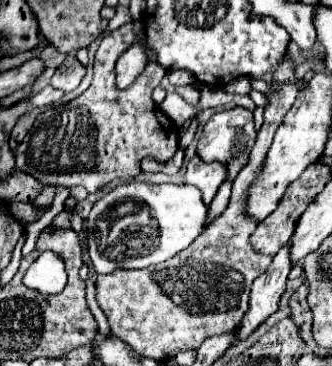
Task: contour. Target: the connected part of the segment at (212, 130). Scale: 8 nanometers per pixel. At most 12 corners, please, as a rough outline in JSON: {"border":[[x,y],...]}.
{"border":[[234,106],[202,128],[196,156],[234,180],[256,140],[252,112]]}

